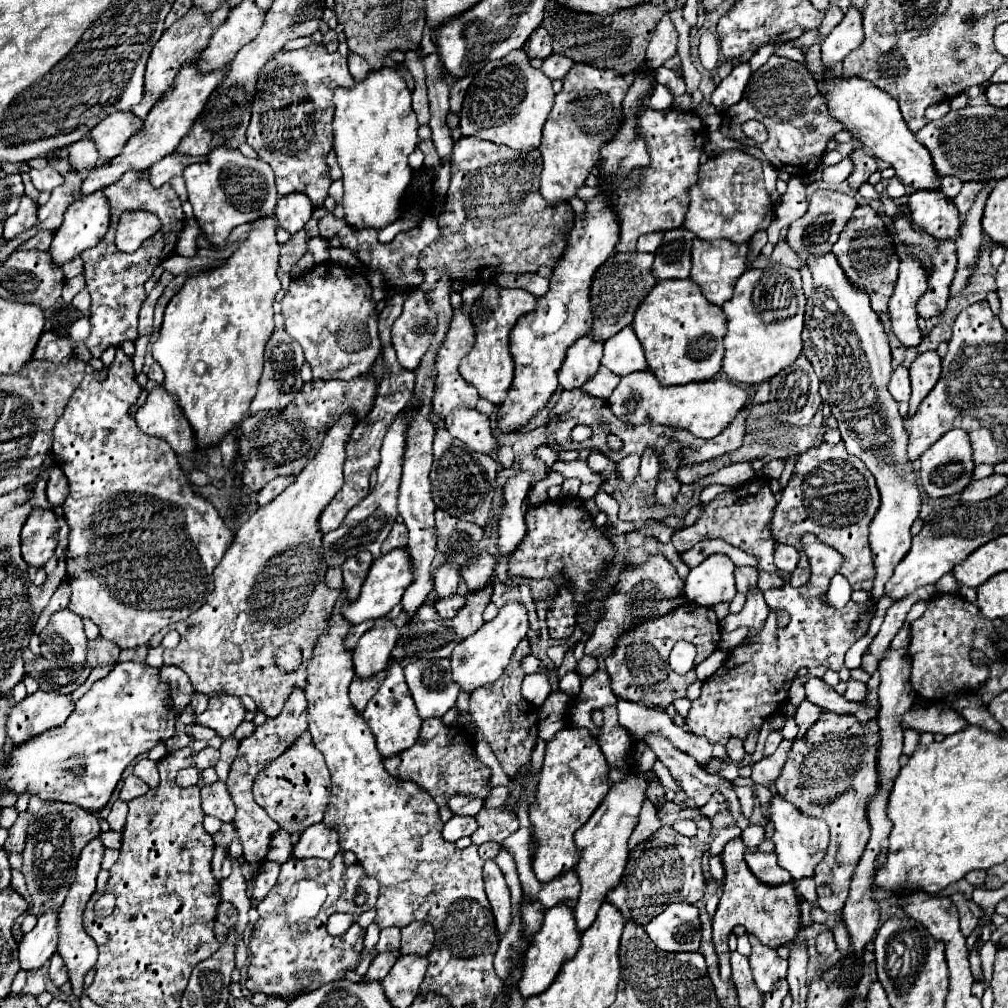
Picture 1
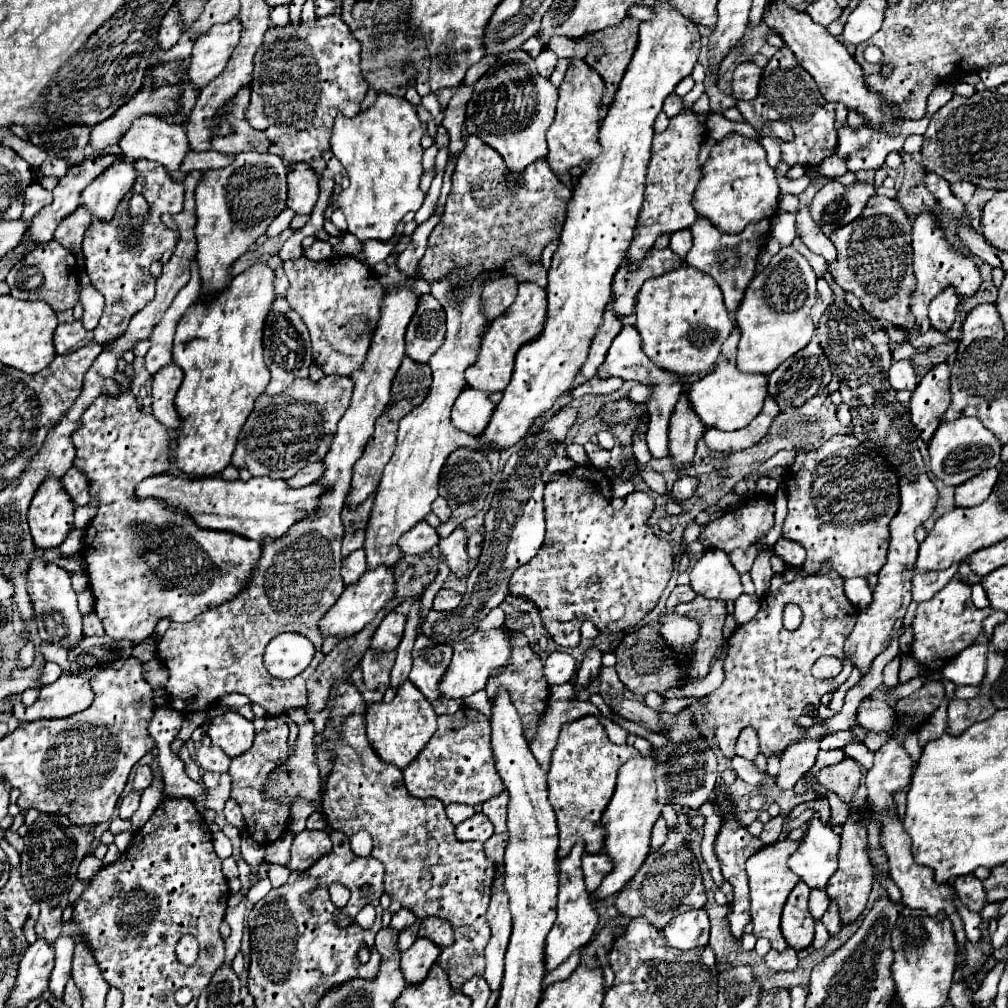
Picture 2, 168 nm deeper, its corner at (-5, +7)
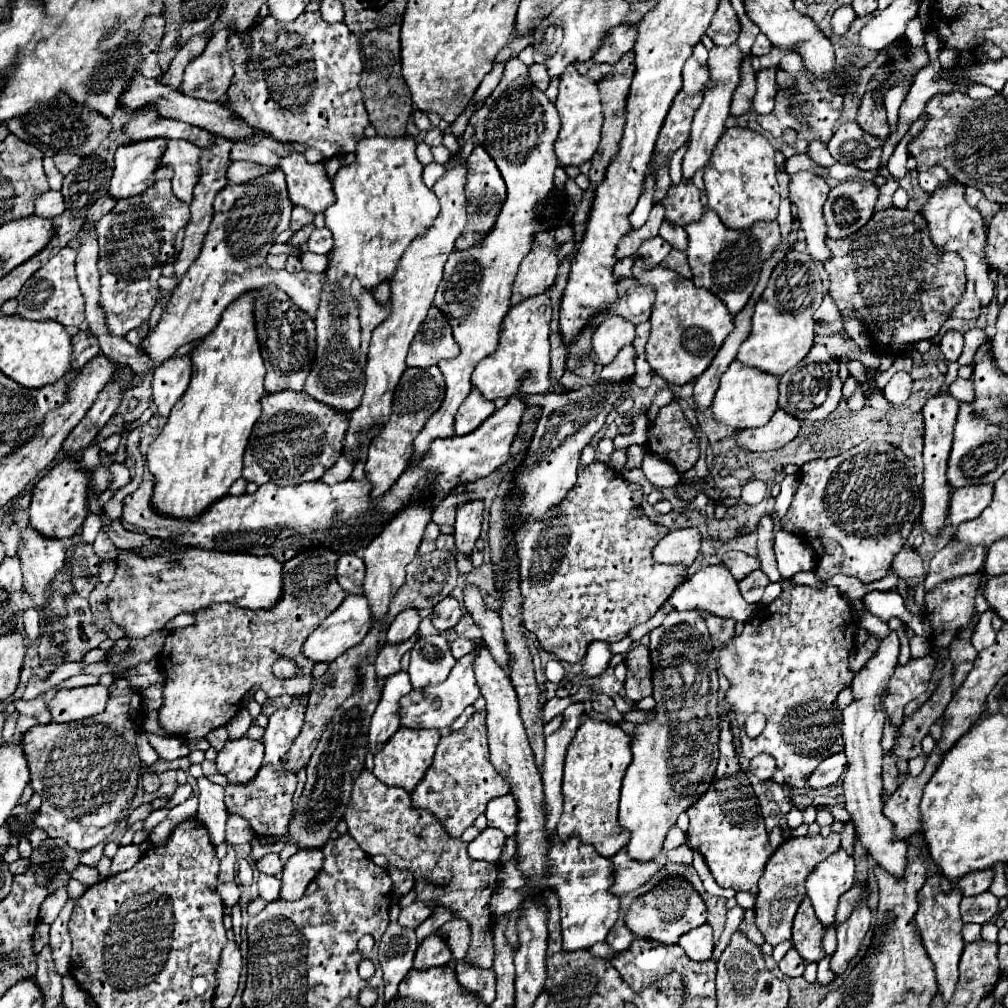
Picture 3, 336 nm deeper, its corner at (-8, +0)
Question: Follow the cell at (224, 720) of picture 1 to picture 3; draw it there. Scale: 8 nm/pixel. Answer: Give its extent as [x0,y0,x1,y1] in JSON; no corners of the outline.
[217,737,263,785]

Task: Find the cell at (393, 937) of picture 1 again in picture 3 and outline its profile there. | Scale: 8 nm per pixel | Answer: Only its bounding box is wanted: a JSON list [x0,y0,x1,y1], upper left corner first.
[399,901,431,929]

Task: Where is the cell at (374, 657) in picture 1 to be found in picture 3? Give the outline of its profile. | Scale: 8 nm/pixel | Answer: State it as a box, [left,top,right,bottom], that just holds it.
[387,609,419,643]

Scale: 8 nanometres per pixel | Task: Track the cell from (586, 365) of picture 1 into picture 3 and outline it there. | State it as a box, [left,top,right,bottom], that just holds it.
[593,315,635,365]

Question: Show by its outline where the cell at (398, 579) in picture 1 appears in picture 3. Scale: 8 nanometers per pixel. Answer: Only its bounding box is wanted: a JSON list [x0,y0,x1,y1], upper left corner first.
[303,595,371,663]

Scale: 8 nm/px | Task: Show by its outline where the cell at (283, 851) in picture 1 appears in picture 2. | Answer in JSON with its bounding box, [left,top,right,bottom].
[266,830,294,864]

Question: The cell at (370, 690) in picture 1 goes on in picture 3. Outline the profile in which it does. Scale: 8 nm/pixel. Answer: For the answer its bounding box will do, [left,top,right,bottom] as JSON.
[375,641,415,677]

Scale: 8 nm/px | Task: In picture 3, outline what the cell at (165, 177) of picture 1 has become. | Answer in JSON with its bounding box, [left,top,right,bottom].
[227,161,273,183]

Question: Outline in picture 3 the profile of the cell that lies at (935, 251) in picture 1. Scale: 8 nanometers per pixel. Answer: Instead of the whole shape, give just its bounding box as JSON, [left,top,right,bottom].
[941,331,963,361]

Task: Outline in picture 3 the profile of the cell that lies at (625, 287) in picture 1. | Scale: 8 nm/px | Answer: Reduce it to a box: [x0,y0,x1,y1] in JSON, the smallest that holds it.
[663,251,691,279]

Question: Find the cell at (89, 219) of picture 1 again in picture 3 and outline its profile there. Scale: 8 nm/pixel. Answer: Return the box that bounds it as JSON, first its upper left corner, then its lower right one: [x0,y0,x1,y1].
[109,137,165,199]

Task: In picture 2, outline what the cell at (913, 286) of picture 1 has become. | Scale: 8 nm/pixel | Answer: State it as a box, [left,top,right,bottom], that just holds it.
[910,214,982,334]

